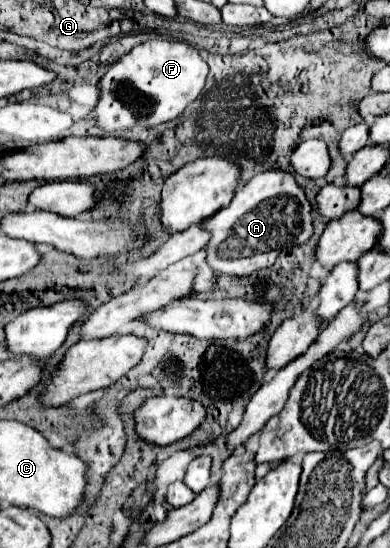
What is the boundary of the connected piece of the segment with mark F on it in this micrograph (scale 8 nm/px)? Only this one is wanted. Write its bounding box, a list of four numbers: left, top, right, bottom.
[95,40,209,134]

